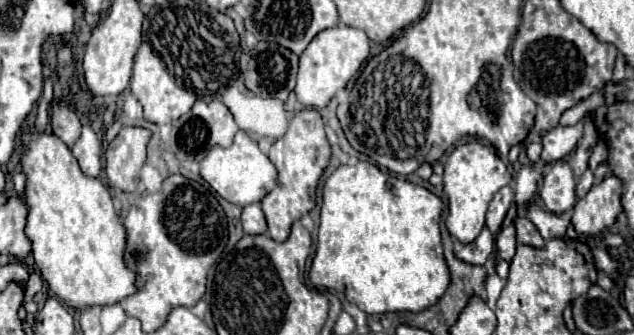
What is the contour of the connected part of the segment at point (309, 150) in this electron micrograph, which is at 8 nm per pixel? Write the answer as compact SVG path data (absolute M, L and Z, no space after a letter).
M304 109L294 113L288 131L272 145L268 159L278 169L278 183L262 199L262 211L268 221L268 235L274 241L286 241L290 225L314 207L316 185L330 159L330 143L326 139L320 113L316 109Z

